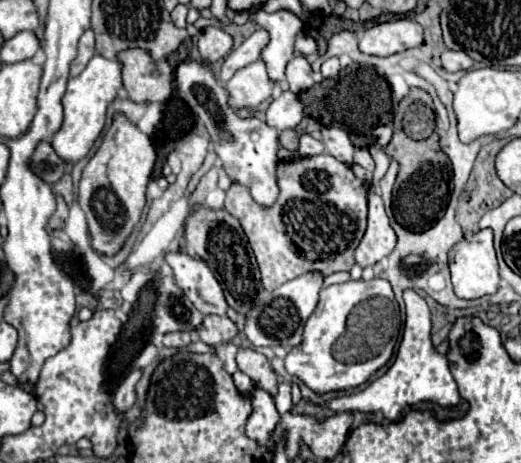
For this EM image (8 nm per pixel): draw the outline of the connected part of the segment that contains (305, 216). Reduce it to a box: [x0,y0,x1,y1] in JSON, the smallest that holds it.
[226,154,368,290]

